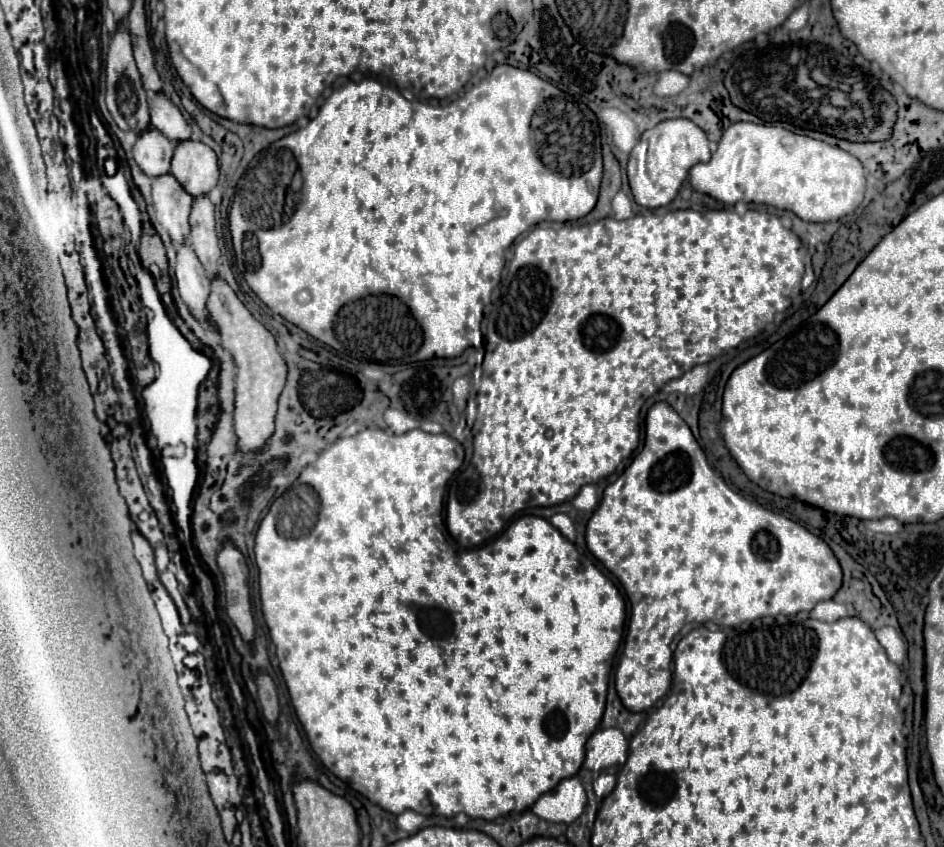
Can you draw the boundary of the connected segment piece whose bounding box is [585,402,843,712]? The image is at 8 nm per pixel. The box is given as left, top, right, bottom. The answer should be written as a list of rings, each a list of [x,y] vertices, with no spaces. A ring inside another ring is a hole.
[[[657,402],[649,408],[647,416],[645,416],[645,444],[643,450],[633,458],[633,462],[627,466],[627,470],[617,478],[617,482],[609,484],[603,492],[601,504],[595,510],[595,514],[591,516],[591,520],[587,522],[587,548],[591,550],[591,554],[603,562],[603,566],[613,572],[617,576],[617,580],[621,582],[621,586],[627,592],[627,598],[631,602],[631,618],[629,618],[629,628],[627,628],[627,636],[625,636],[625,646],[623,646],[623,654],[615,672],[615,686],[617,686],[617,694],[623,702],[623,706],[629,712],[645,712],[649,710],[659,698],[663,698],[671,686],[671,640],[673,636],[689,622],[713,622],[717,626],[737,626],[741,622],[747,620],[755,620],[755,618],[763,618],[763,616],[791,616],[797,614],[801,610],[811,610],[817,602],[821,600],[831,600],[835,596],[835,592],[841,588],[841,566],[837,562],[837,558],[833,556],[831,548],[817,536],[813,536],[811,532],[807,532],[805,528],[801,528],[797,522],[775,514],[763,506],[757,506],[749,500],[745,500],[743,496],[739,496],[737,492],[733,492],[723,478],[717,478],[717,474],[711,470],[711,466],[707,464],[705,452],[701,450],[701,446],[697,444],[697,440],[693,438],[689,426],[683,422],[683,418],[667,404],[667,402]]]

